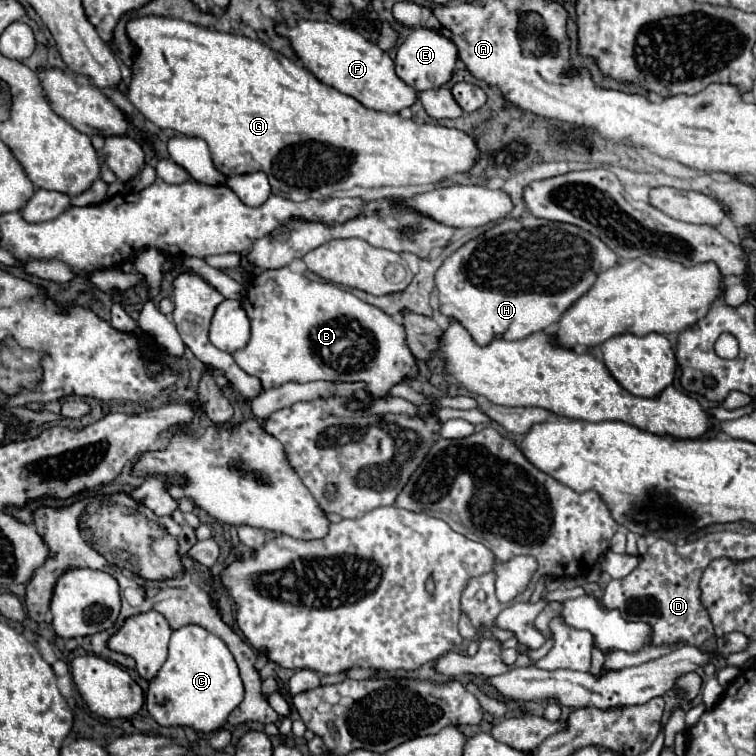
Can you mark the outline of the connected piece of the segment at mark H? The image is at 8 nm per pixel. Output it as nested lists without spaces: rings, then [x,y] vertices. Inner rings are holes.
[[[525,213],[519,219],[505,219],[505,223],[495,225],[445,259],[435,275],[439,311],[459,321],[477,345],[489,345],[489,341],[497,337],[517,341],[557,323],[565,309],[569,309],[593,285],[597,275],[615,265],[617,255],[595,235],[569,223],[545,221]]]

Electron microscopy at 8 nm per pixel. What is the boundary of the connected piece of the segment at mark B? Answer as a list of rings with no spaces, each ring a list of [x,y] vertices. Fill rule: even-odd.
[[[289,267],[269,269],[249,283],[241,305],[251,321],[253,335],[243,349],[233,353],[233,359],[245,373],[257,377],[263,389],[309,381],[365,381],[365,397],[351,397],[349,409],[369,409],[369,397],[385,399],[393,385],[401,385],[419,375],[417,361],[405,341],[405,327],[379,307],[361,301],[333,283],[311,281],[303,273],[293,273]]]

